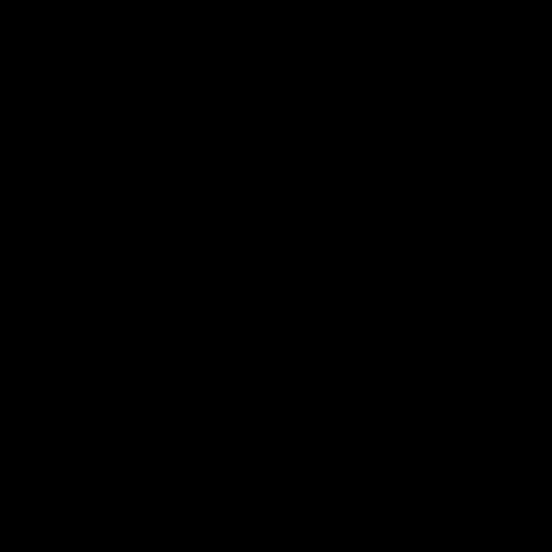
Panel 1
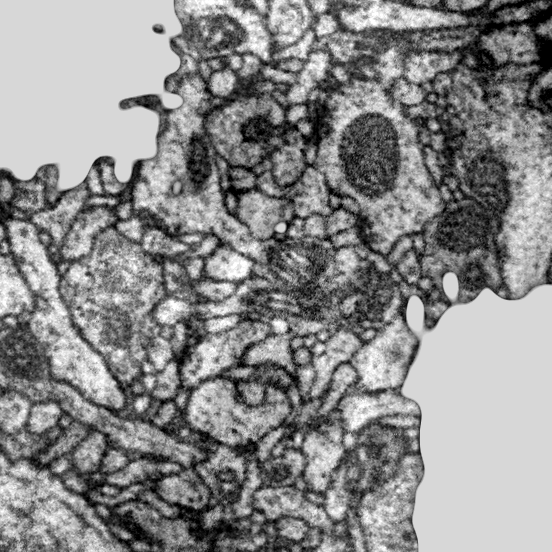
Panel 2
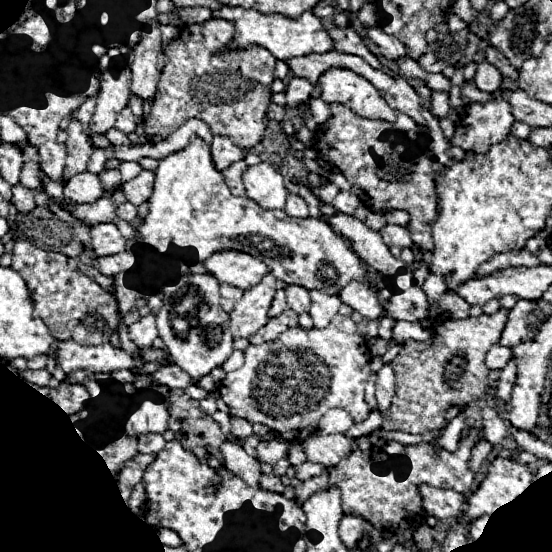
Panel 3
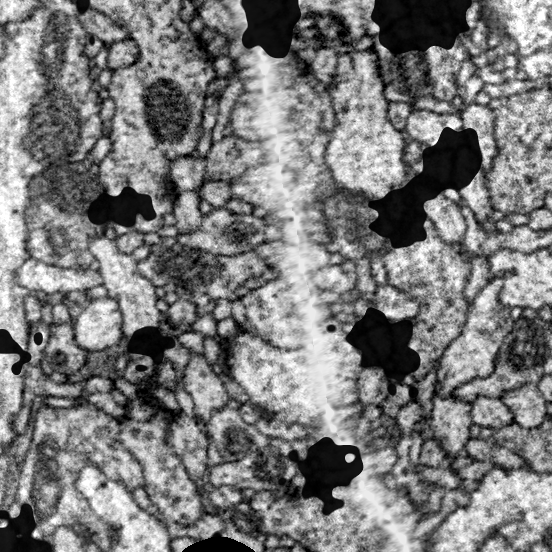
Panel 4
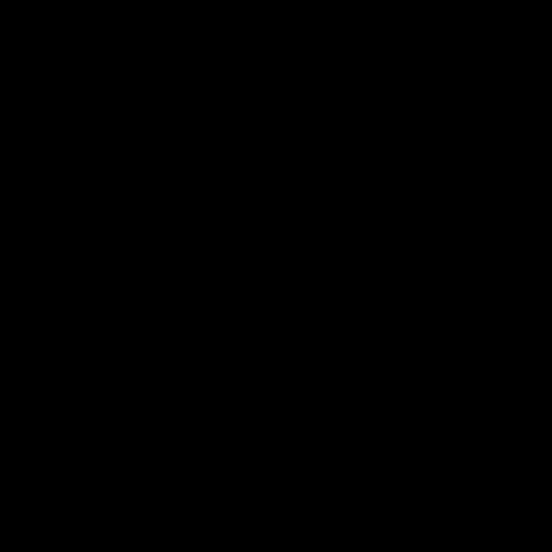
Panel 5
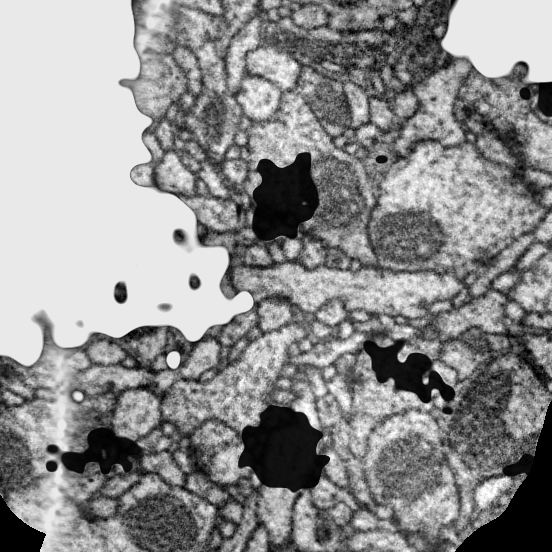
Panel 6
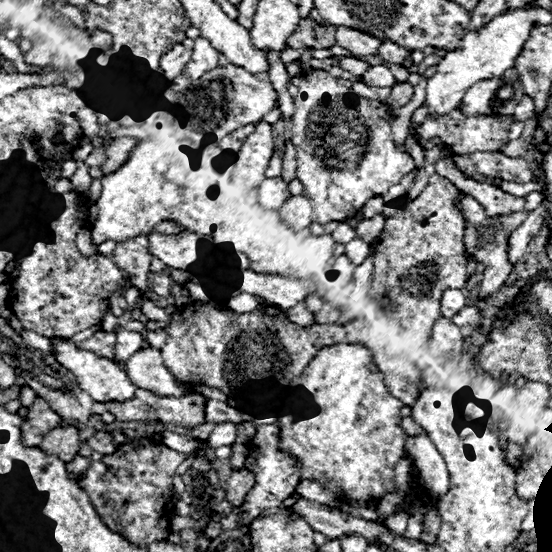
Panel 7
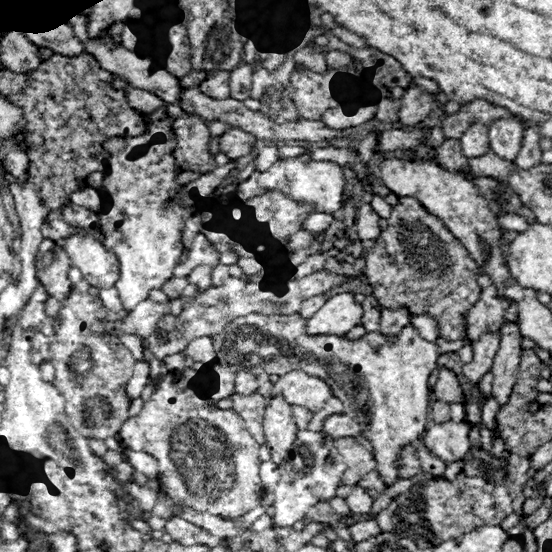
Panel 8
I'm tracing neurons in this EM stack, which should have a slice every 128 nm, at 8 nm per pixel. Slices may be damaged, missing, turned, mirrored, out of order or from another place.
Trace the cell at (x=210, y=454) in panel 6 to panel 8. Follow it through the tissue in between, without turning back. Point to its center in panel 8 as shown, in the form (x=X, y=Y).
(x=182, y=531)

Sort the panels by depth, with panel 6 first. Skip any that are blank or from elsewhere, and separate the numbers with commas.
6, 7, 3, 8, 2, 4

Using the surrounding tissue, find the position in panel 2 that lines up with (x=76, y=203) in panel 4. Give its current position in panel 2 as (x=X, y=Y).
(x=459, y=240)

